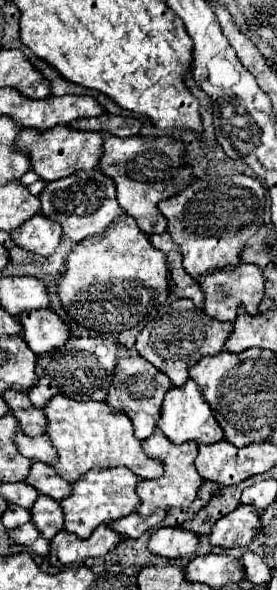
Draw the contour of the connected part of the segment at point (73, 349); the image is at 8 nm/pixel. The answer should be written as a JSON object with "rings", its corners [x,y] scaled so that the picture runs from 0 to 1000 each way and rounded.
{"rings":[[[253,573],[224,590],[137,603],[137,651],[101,664],[123,688],[159,692],[188,671],[231,668],[267,678],[383,678],[419,624],[419,583],[375,573]]]}

